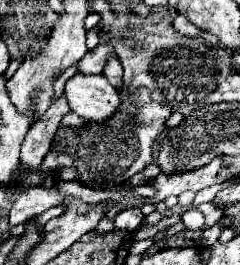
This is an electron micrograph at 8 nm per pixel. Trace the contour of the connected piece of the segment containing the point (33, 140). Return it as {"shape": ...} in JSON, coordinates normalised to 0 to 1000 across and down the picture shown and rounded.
{"shape":[[[254,362],[196,408],[196,423],[154,460],[138,460],[104,536],[88,551],[88,619],[96,626],[138,634],[138,642],[171,626],[188,581],[213,558],[213,506],[238,506],[254,445],[279,423],[288,423],[279,377],[271,377],[271,362]]]}

